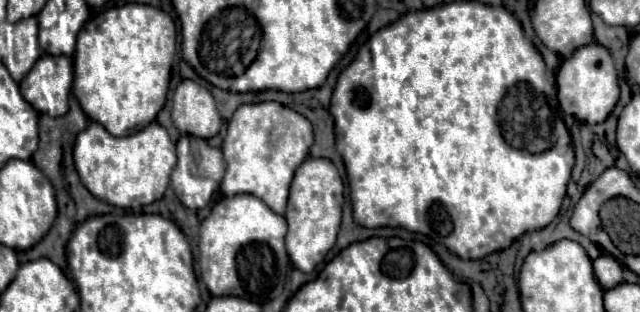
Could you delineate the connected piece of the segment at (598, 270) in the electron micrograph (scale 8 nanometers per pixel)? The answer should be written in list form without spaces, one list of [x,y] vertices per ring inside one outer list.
[[[601,255],[593,261],[593,269],[595,269],[595,277],[601,285],[601,289],[611,289],[613,285],[623,283],[623,267],[621,263],[611,257],[611,255]]]

